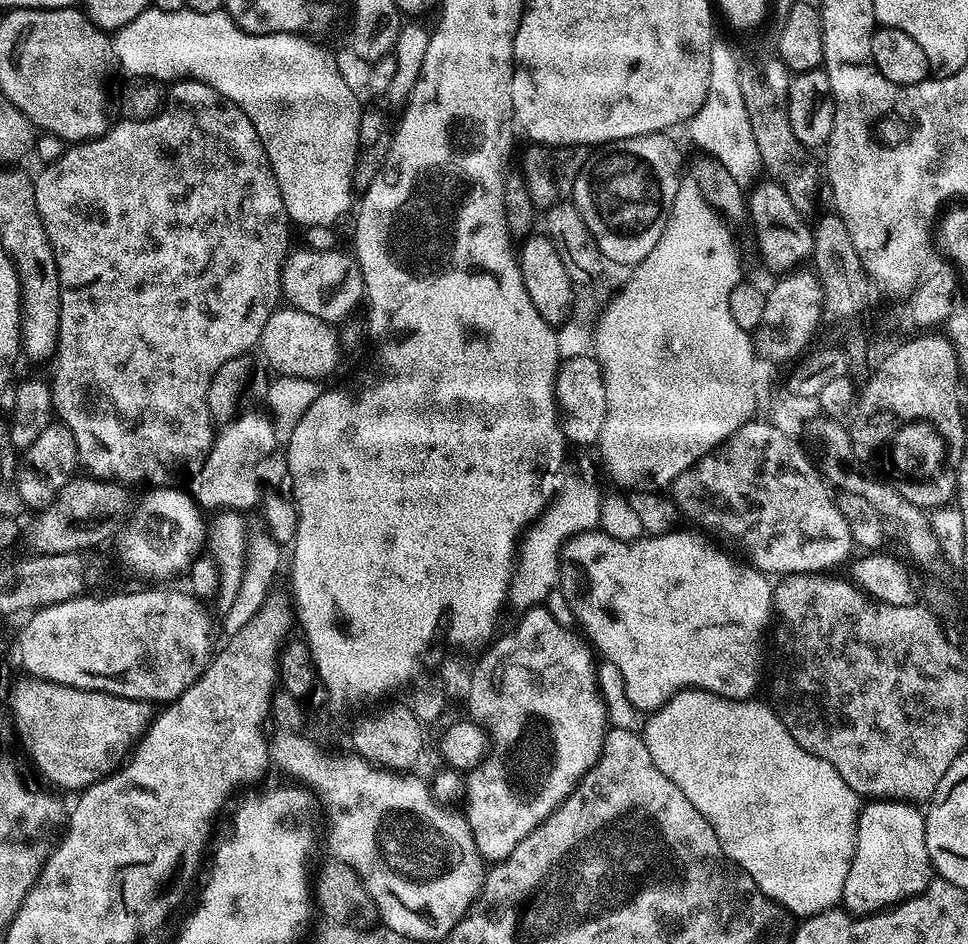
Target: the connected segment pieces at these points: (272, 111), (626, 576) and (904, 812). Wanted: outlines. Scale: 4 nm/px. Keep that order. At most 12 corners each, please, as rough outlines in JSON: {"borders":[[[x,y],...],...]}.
{"borders":[[[148,7],[132,78],[200,80],[254,122],[293,225],[349,212],[362,103],[290,32]],[[696,530],[573,538],[640,714],[760,684],[773,581]],[[859,809],[843,907],[887,910],[934,879],[925,813]]]}

